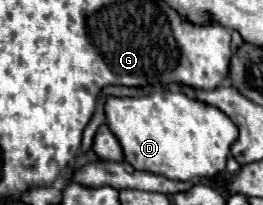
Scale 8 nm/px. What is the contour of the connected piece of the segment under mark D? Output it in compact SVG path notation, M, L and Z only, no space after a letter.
M170 89L140 97L106 97L104 115L124 151L124 161L138 171L168 175L176 181L204 179L224 171L230 145L238 139L238 127L220 109Z

